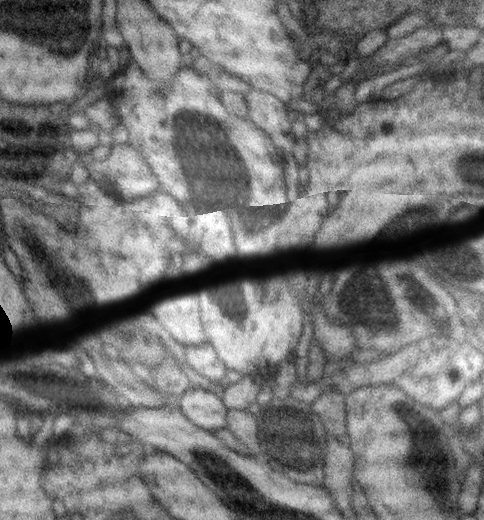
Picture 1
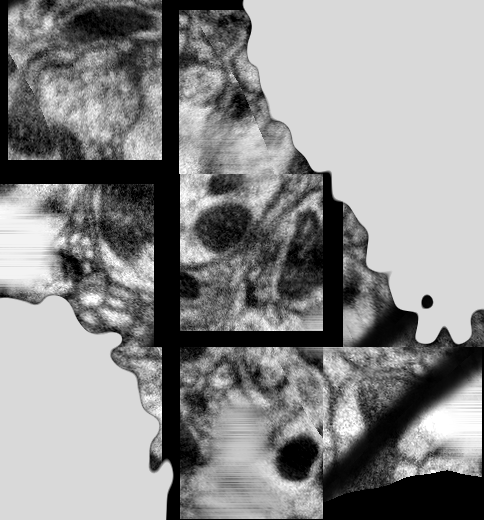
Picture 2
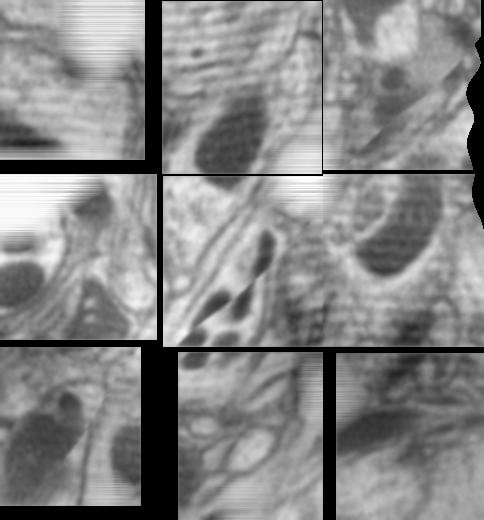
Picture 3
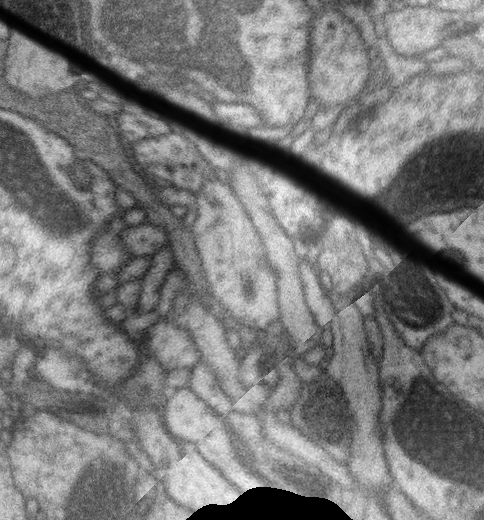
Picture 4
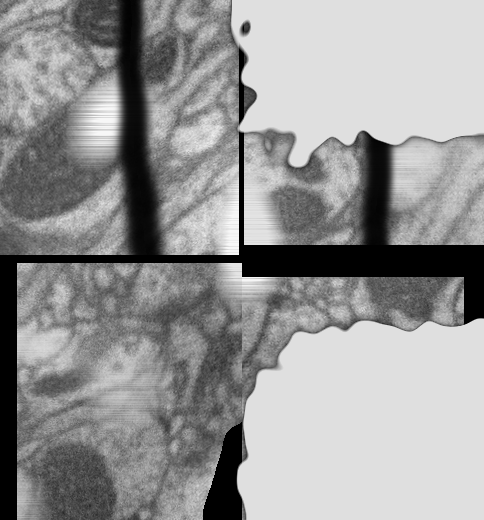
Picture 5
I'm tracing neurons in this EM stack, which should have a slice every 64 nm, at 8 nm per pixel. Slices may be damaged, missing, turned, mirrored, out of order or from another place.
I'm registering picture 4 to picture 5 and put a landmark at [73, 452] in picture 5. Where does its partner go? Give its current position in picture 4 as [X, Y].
[109, 461]

